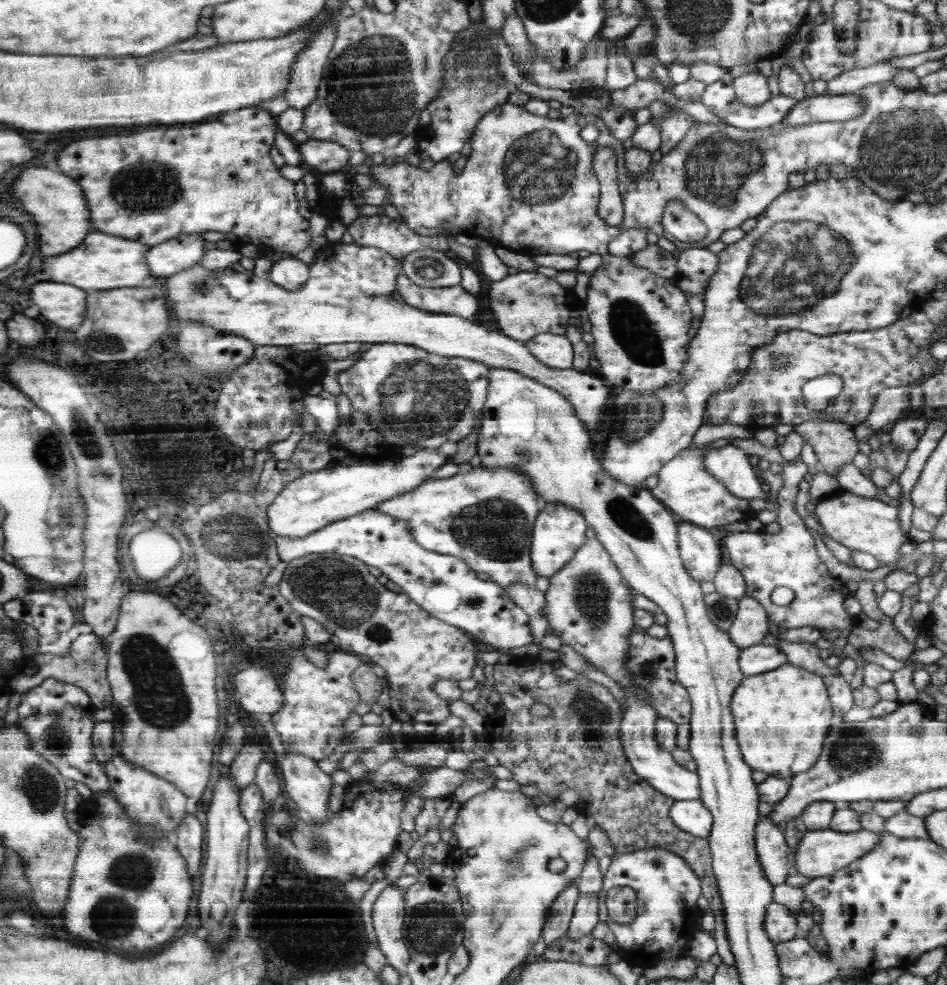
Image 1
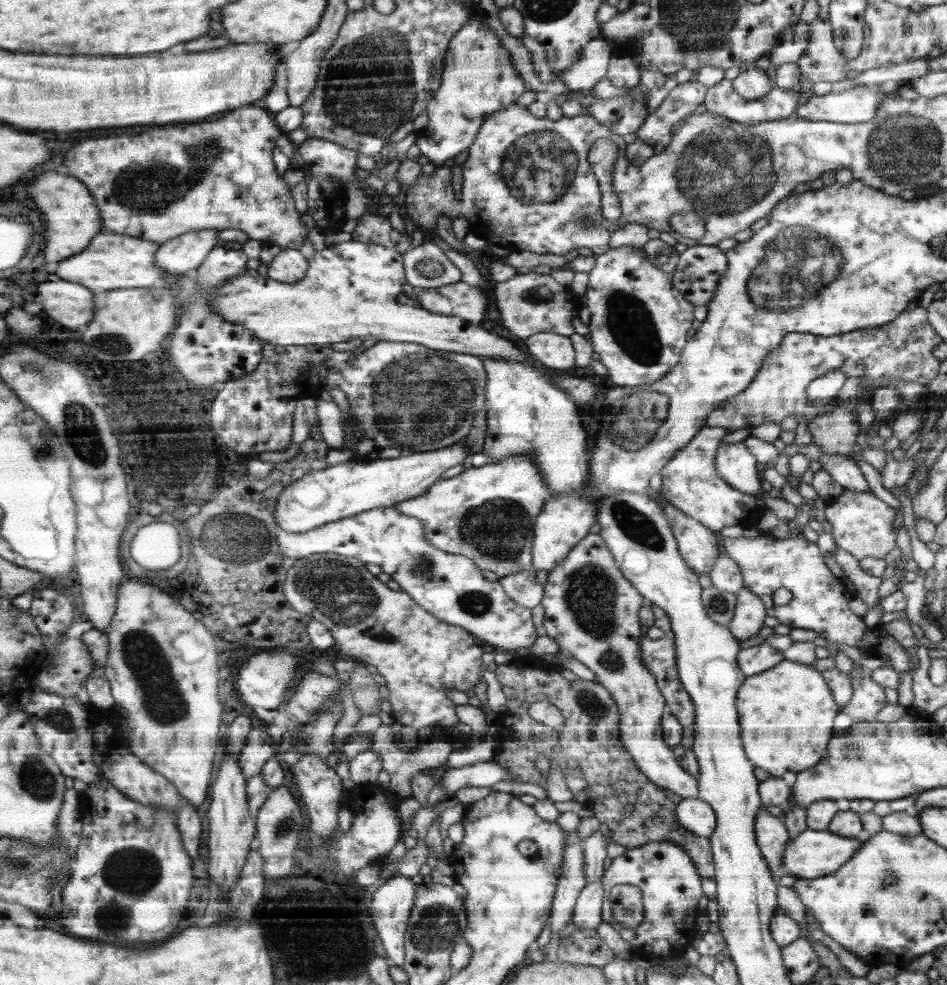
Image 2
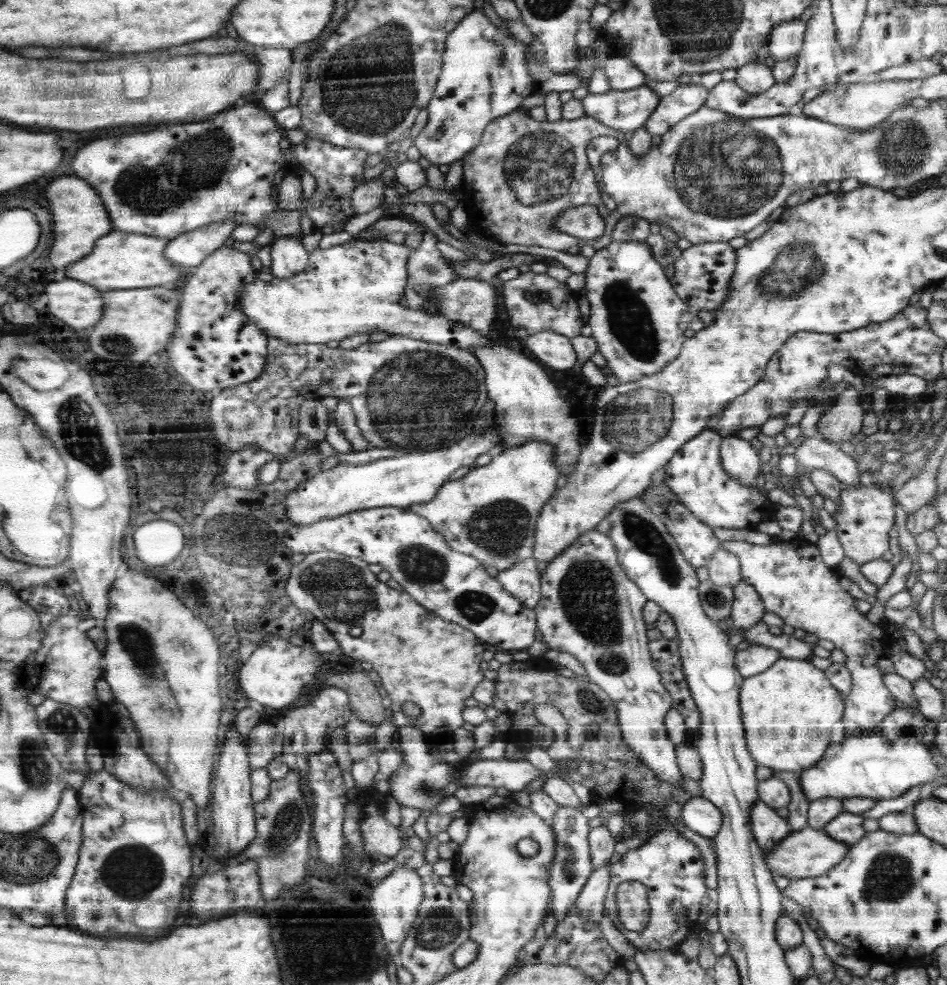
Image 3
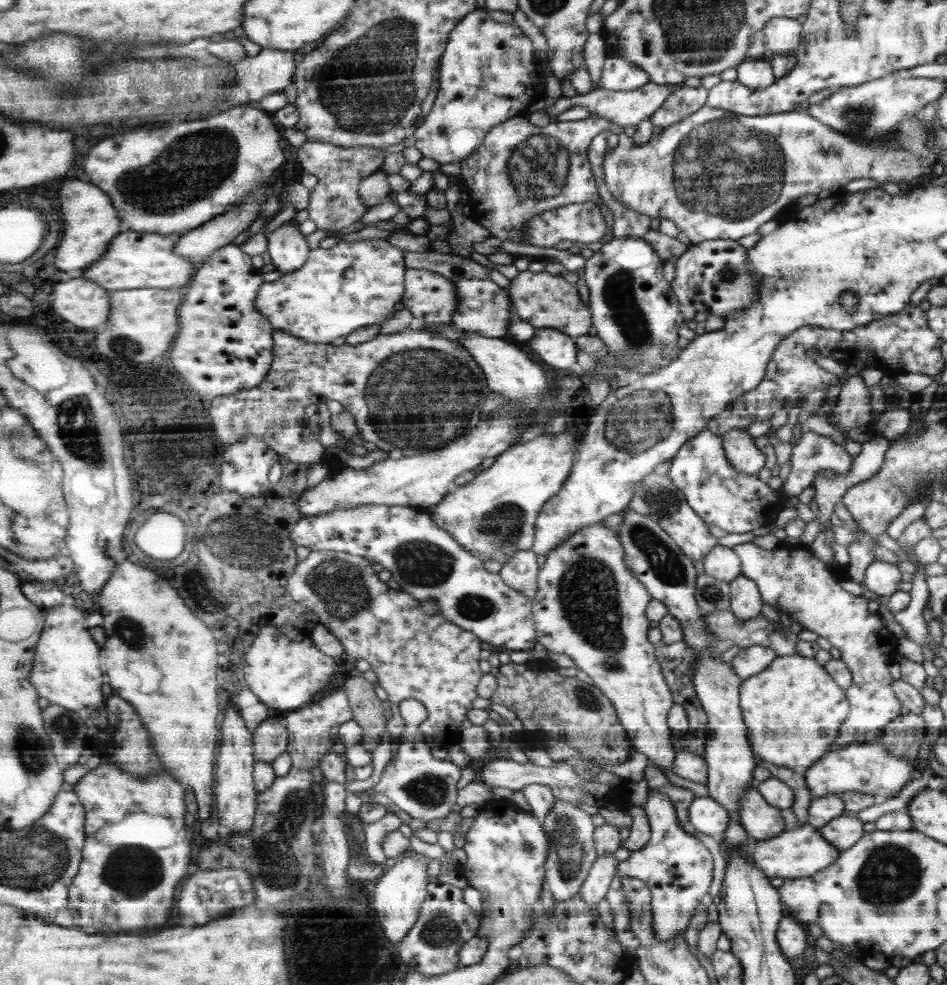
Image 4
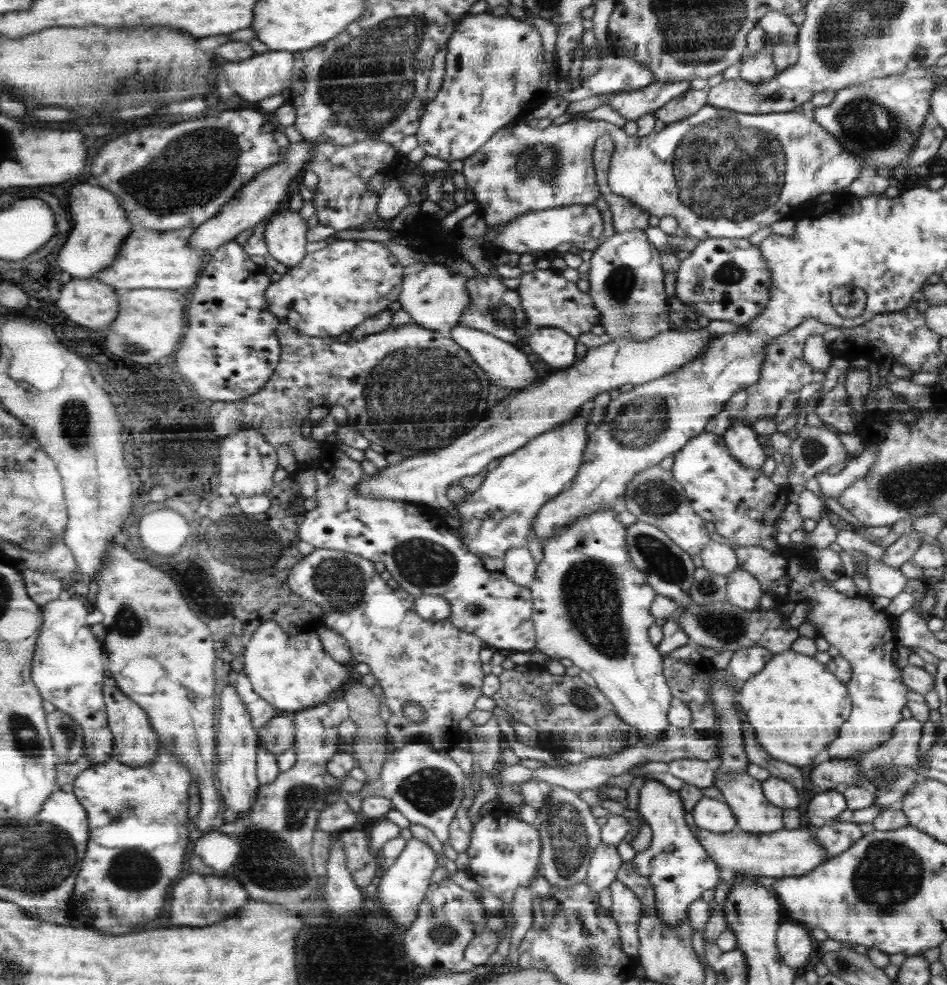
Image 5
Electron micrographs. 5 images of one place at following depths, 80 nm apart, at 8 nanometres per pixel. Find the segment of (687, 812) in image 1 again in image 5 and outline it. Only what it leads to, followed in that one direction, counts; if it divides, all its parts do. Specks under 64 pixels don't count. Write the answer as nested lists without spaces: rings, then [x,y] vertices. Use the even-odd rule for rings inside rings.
[[[702,797],[691,812],[696,826],[712,832],[730,832],[738,824],[731,807],[714,798]]]

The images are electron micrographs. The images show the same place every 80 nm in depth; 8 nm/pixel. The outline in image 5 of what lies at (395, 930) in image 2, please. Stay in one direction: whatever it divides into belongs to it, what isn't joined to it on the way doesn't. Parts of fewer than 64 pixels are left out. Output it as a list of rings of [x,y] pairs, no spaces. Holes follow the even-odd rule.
[[[412,837],[407,840],[407,845],[399,857],[380,873],[376,883],[381,892],[378,902],[382,904],[386,916],[392,919],[398,928],[406,931],[406,928],[415,923],[419,907],[431,887],[431,877],[437,866],[436,853],[428,846],[428,843]]]

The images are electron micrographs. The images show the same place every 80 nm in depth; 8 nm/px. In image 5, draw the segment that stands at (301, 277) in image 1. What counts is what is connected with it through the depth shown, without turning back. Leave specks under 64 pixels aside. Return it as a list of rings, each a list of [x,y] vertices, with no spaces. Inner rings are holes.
[[[287,201],[266,223],[264,238],[270,256],[288,268],[300,264],[307,256],[308,226],[298,211],[290,211]]]

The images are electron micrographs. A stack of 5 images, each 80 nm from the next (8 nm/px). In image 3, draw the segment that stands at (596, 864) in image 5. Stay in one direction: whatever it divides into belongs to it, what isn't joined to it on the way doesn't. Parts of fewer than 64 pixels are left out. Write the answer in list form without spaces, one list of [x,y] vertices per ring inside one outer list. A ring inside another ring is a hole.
[[[607,863],[591,872],[576,900],[576,907],[584,919],[595,920],[596,923],[602,919],[603,905],[610,884],[609,865]]]

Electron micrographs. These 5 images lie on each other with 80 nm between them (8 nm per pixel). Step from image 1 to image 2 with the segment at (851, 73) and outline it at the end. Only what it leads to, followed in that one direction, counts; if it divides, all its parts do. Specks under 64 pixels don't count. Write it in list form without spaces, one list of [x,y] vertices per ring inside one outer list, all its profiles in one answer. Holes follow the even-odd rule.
[[[915,59],[888,66],[880,66],[880,68],[864,70],[864,73],[856,74],[851,80],[859,86],[896,84],[912,81],[930,73],[928,70],[929,62],[929,59]]]

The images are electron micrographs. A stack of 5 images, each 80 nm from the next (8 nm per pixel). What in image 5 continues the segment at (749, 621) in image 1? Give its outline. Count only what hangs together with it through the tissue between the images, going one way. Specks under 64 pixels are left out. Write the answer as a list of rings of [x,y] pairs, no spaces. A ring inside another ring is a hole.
[[[737,568],[726,578],[727,600],[744,610],[756,610],[759,607],[763,592],[754,575]]]

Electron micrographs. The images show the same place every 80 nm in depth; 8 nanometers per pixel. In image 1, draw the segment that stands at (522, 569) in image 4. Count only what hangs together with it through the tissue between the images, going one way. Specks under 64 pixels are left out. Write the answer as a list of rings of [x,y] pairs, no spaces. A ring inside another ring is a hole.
[[[514,582],[506,588],[511,599],[530,615],[530,625],[535,637],[535,643],[540,643],[547,632],[547,616],[545,614],[545,593],[521,582]]]

